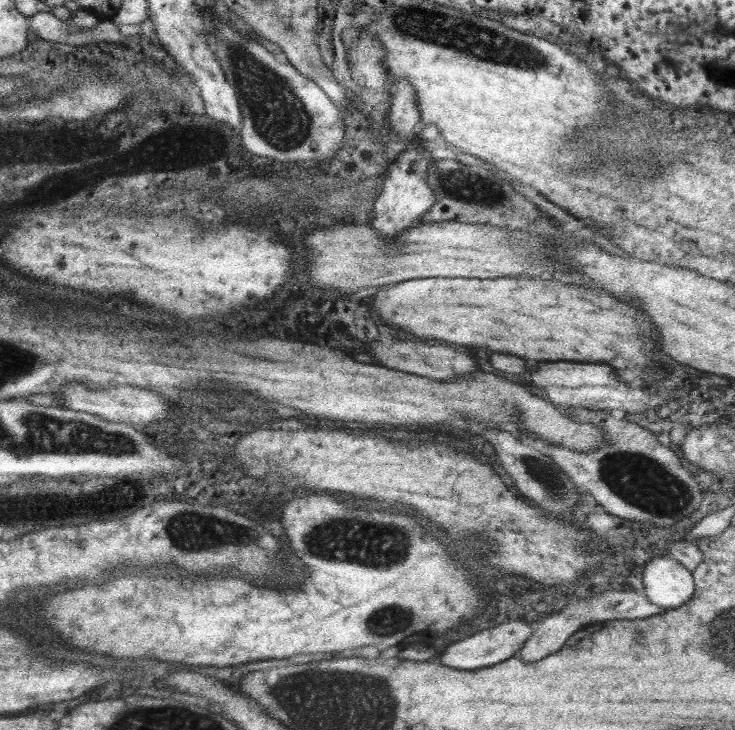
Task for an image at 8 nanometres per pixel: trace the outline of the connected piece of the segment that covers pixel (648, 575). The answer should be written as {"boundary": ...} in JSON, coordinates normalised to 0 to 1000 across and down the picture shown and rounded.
{"boundary":[[[912,762],[884,766],[873,795],[884,825],[909,836],[931,829],[947,811],[943,784]]]}

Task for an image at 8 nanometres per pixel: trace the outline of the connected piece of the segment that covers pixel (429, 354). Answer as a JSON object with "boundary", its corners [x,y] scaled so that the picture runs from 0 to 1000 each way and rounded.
{"boundary":[[[506,468],[501,471],[501,485],[513,493],[514,500],[539,505],[562,514],[581,515],[590,521],[605,522],[644,514],[653,508],[645,490],[610,479],[604,474],[577,474],[569,468],[539,468],[539,471],[522,471],[522,468]]]}

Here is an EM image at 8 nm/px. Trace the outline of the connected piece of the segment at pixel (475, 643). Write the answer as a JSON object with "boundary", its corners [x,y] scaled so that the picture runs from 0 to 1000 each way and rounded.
{"boundary":[[[691,852],[691,855],[675,858],[675,860],[650,866],[650,868],[634,874],[629,879],[615,882],[607,893],[599,897],[600,908],[604,912],[626,918],[648,918],[649,915],[671,914],[675,910],[680,910],[680,907],[687,907],[702,899],[710,889],[714,877],[718,877],[718,873],[727,866],[727,859],[713,855],[713,852]]]}

